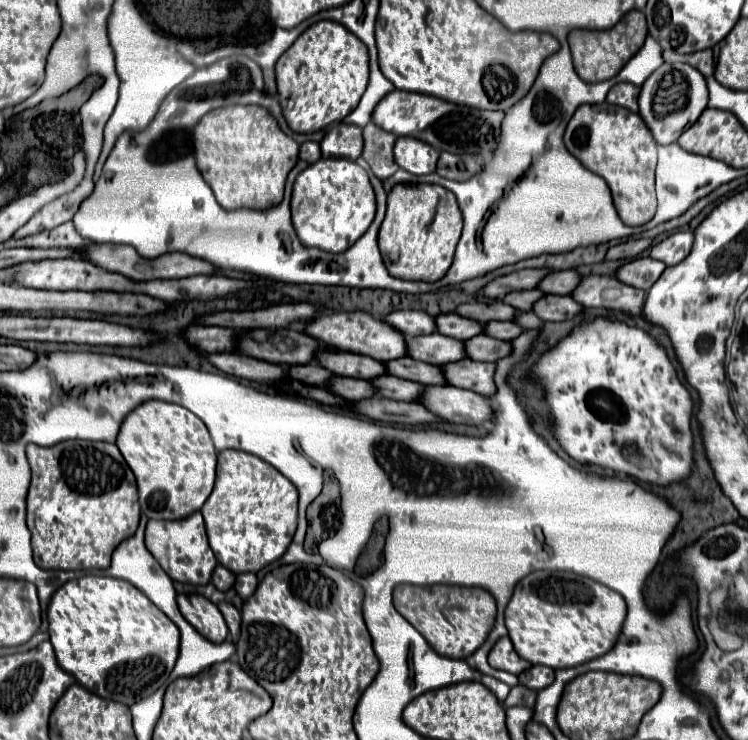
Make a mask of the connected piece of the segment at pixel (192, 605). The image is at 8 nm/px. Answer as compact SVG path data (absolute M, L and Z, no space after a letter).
M180 594L178 596L178 608L182 616L210 642L224 642L228 638L228 626L224 622L224 616L212 604L208 598L192 594Z

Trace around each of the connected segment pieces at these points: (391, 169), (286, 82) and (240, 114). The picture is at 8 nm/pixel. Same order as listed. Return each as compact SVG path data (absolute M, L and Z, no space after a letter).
M368 124L364 128L364 154L362 154L362 158L370 164L372 172L380 180L390 178L398 170L394 156L392 156L394 142L396 142L396 136L390 132L384 132L376 124Z
M320 20L302 32L276 62L276 82L284 118L294 132L310 134L346 118L368 84L368 50L344 26Z
M228 106L208 112L194 128L196 166L226 210L278 206L288 172L298 162L298 144L286 136L276 118L262 106Z

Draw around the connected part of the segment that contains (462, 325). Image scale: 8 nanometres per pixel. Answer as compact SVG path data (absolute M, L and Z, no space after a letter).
M456 312L452 314L440 314L436 318L436 326L438 326L438 332L444 334L444 336L452 336L456 340L470 340L478 334L484 334L484 324L482 322L476 322L472 318L464 318Z

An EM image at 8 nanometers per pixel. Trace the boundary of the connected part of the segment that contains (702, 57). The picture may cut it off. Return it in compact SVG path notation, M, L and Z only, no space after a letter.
M700 50L696 54L686 54L686 56L670 52L670 54L664 54L664 60L666 62L684 62L684 64L690 64L698 72L702 72L704 78L710 78L714 74L714 54L712 54L712 50Z

